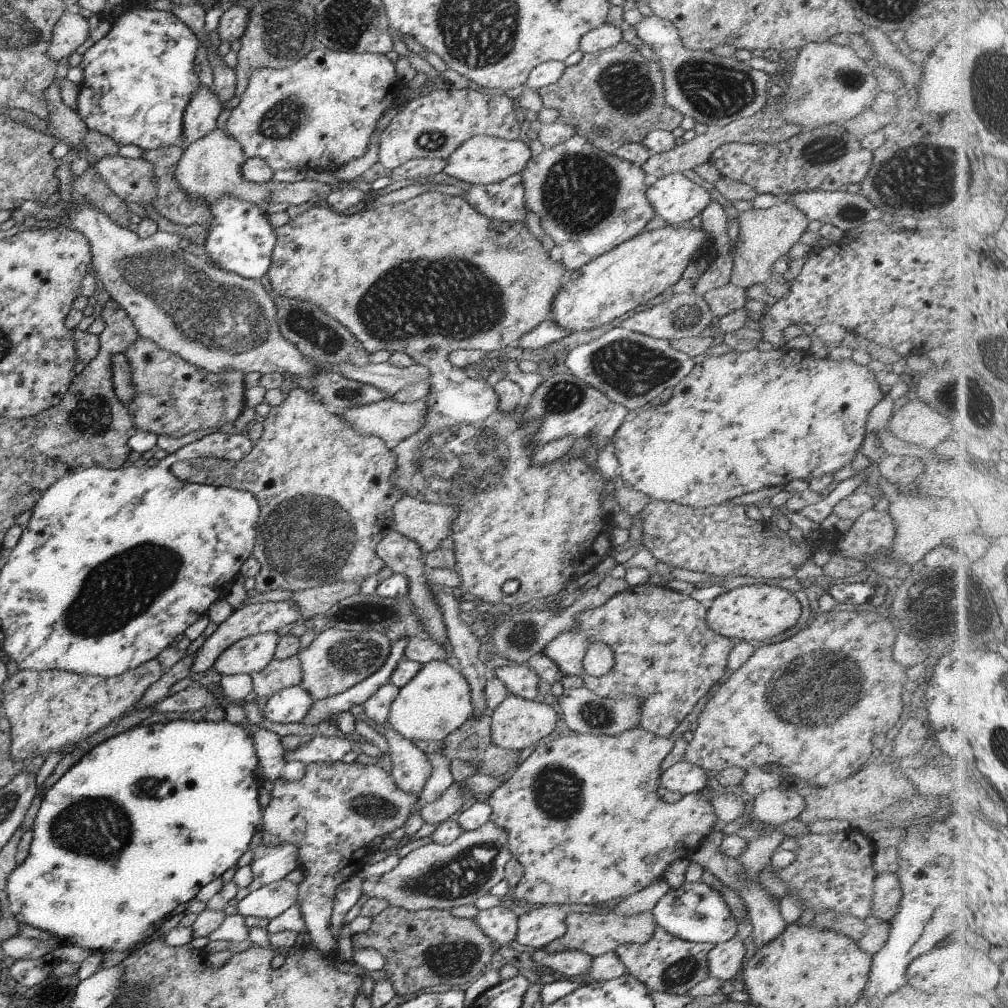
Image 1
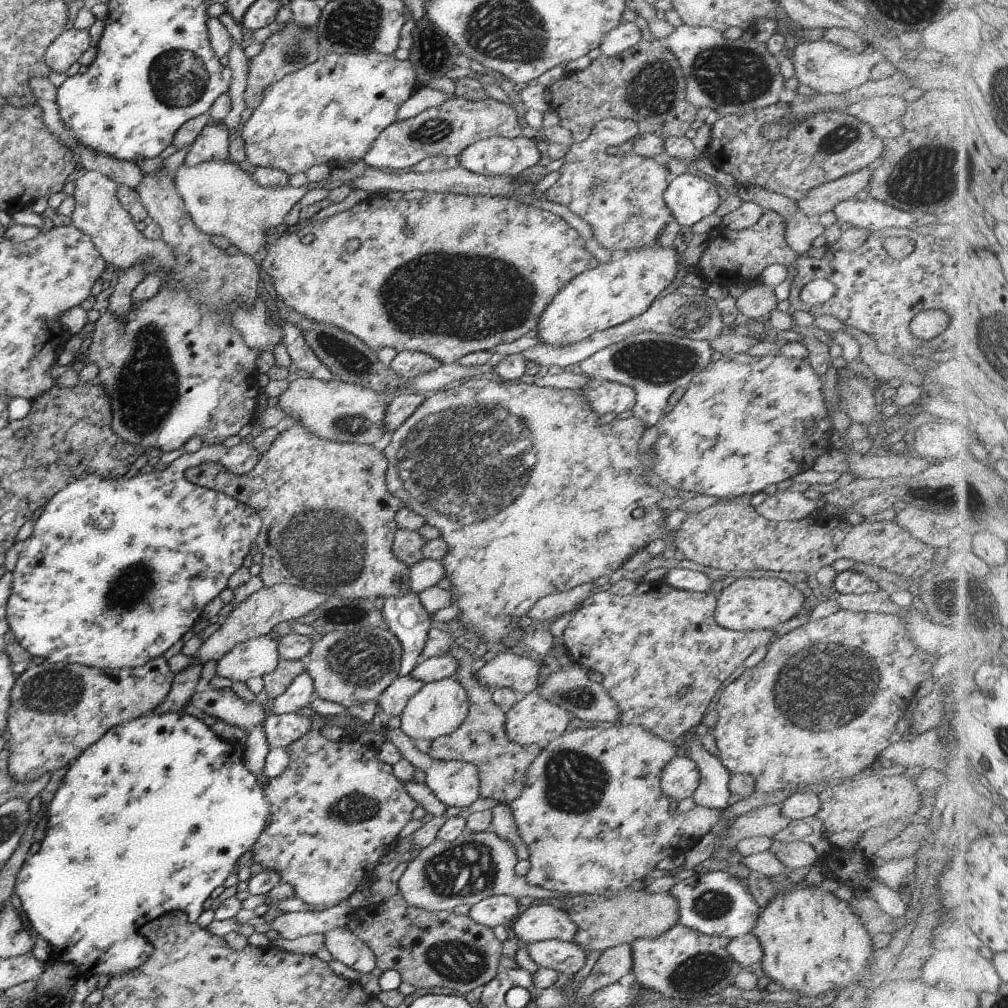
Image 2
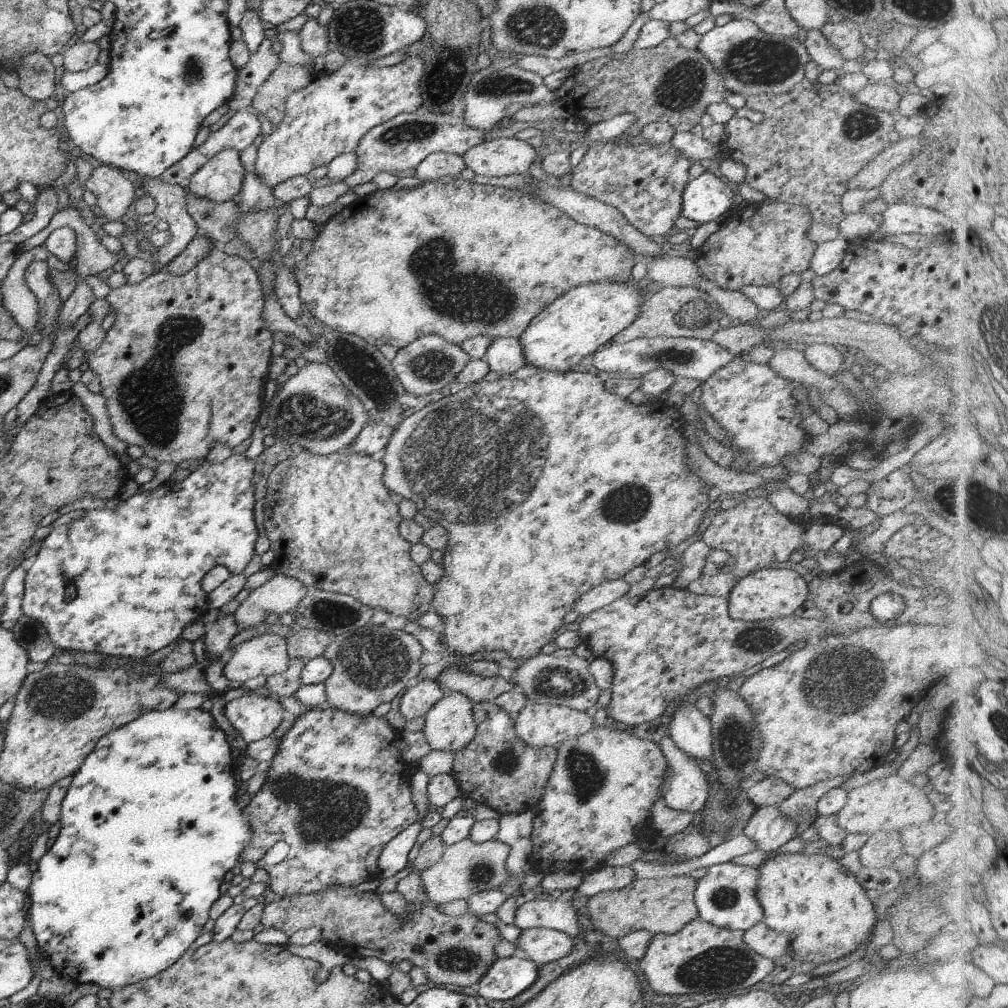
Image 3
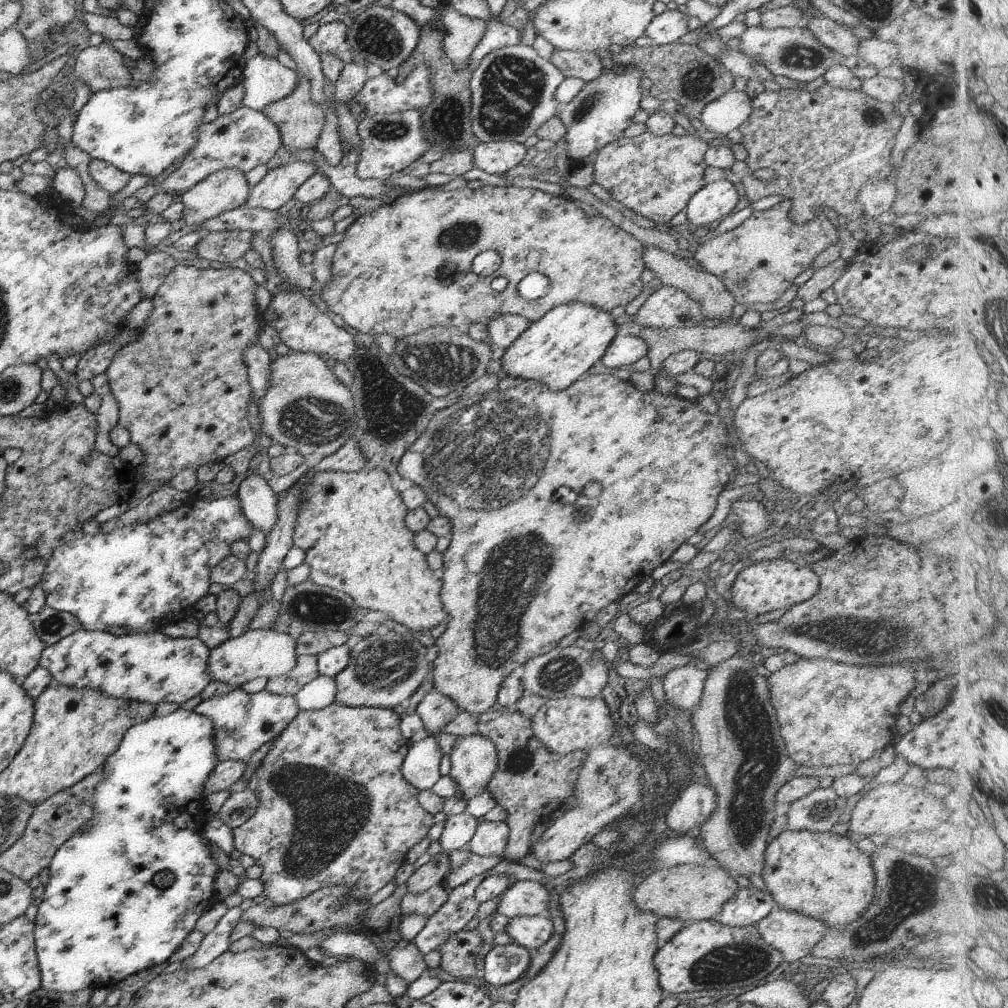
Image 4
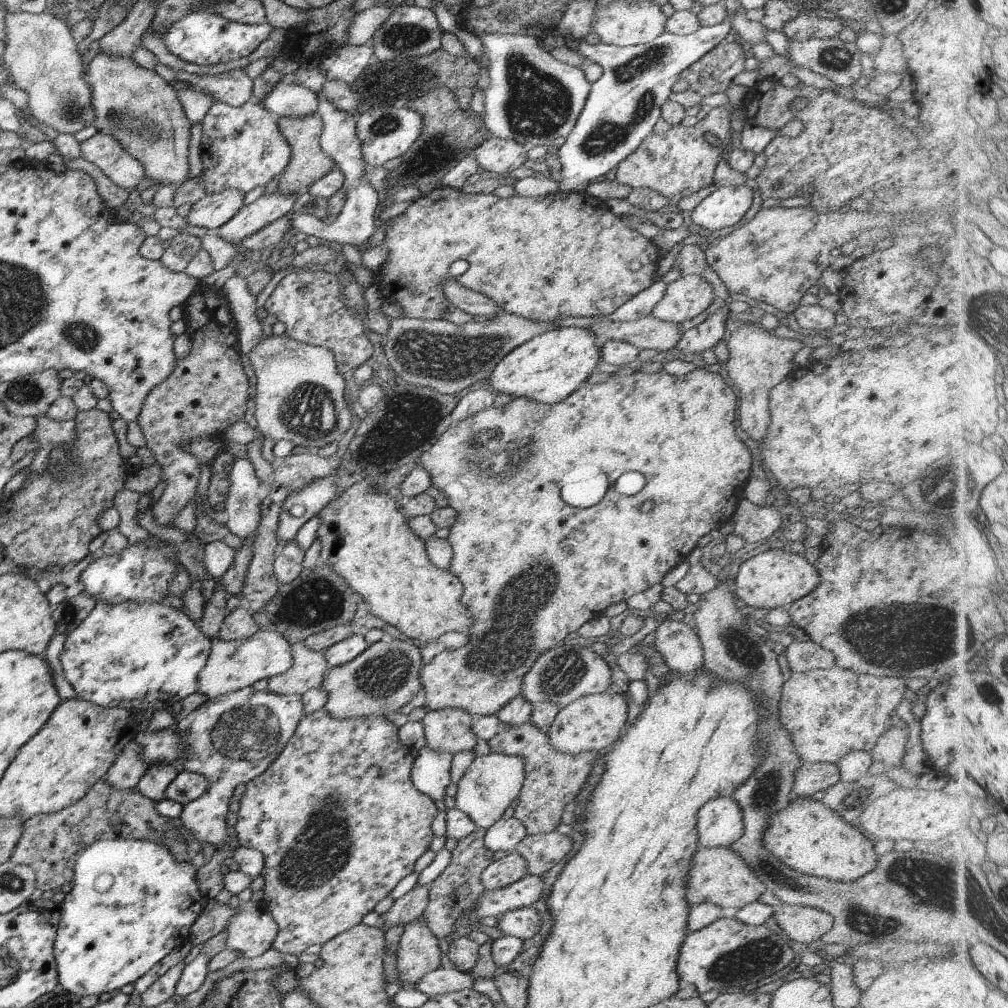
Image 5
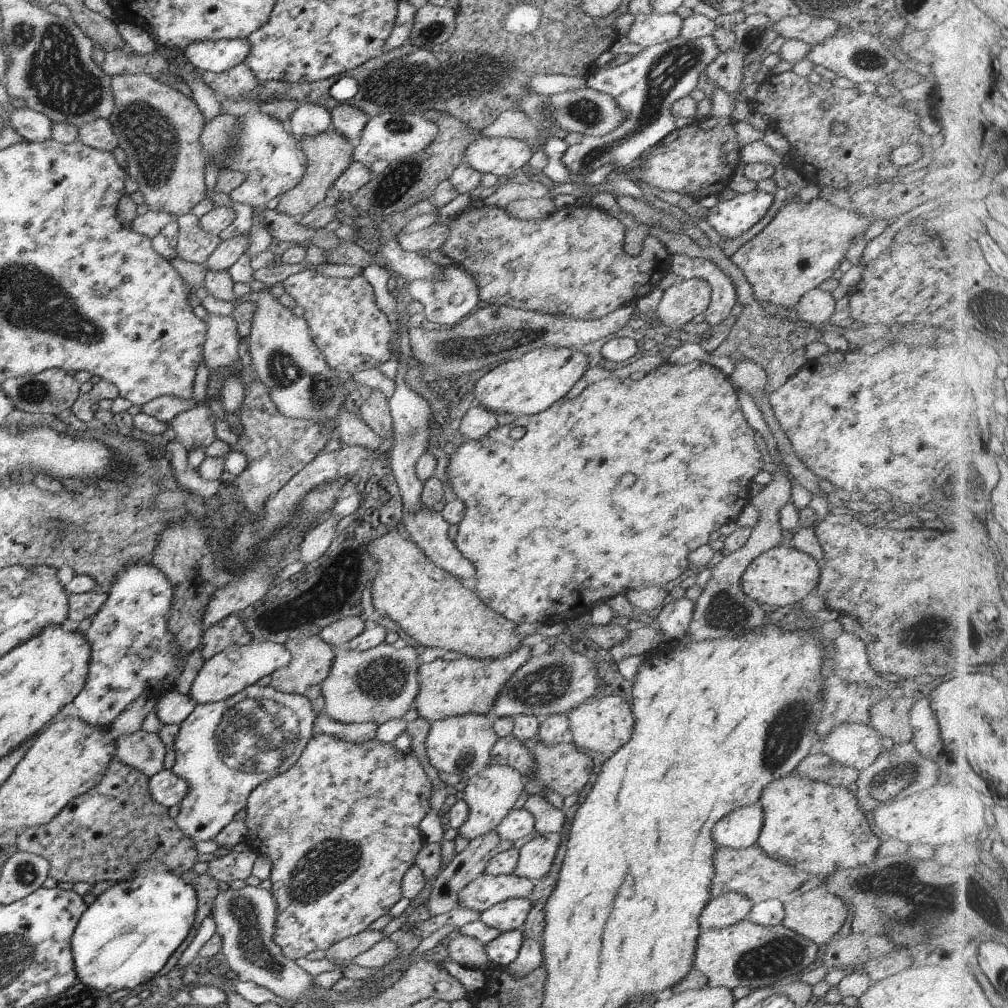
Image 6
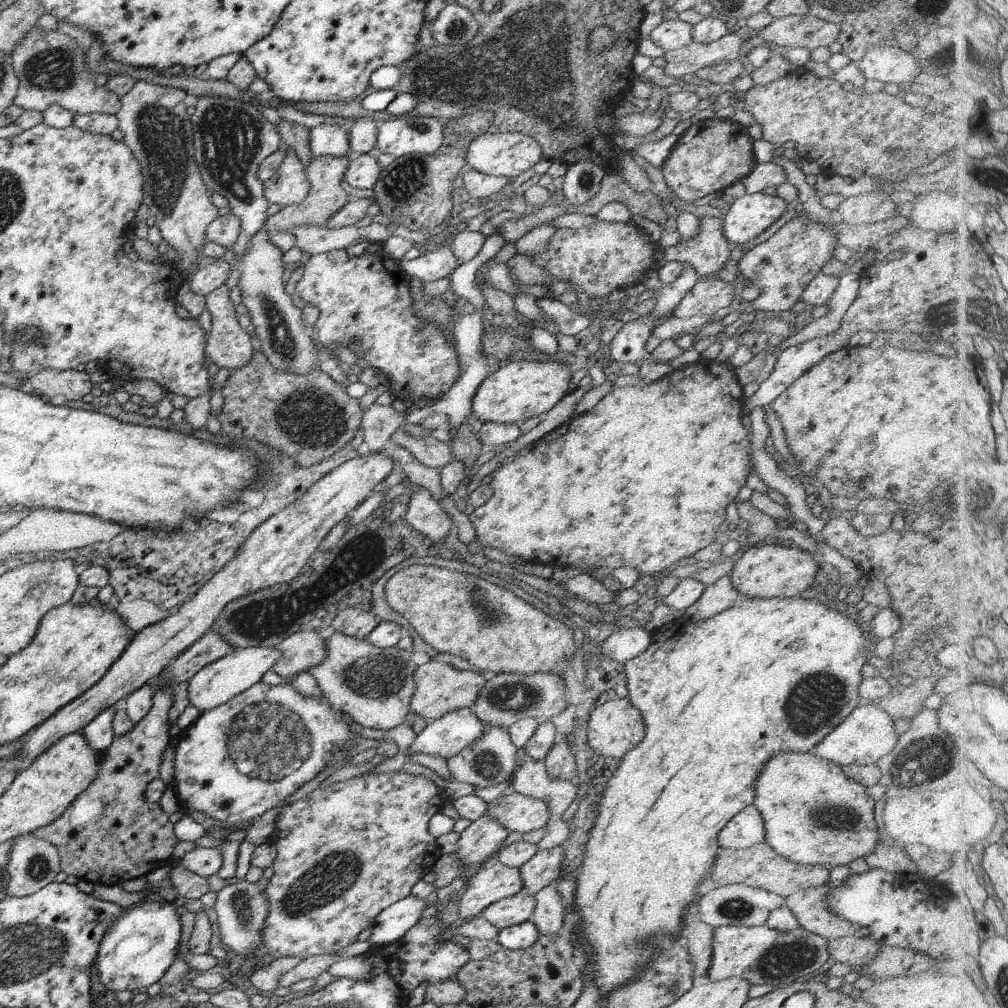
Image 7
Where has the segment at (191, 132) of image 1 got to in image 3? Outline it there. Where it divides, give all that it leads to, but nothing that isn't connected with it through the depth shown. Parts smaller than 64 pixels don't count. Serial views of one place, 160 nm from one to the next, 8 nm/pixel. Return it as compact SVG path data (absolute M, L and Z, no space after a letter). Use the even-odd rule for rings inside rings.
M223 148L189 176L187 190L197 198L226 202L239 195L243 174L238 153L233 148Z

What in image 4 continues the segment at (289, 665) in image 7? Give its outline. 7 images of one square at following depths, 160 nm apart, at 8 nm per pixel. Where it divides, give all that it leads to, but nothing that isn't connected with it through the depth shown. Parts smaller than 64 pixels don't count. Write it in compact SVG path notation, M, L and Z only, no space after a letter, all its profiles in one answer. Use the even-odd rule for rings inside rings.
M313 655L296 656L295 667L283 676L269 678L265 691L277 695L295 695L305 684L312 682L317 674L316 657Z

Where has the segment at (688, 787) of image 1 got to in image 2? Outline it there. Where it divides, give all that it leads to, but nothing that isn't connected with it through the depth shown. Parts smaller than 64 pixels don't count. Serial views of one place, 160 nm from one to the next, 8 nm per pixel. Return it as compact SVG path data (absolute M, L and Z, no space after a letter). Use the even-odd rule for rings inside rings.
M675 756L661 770L659 786L661 793L676 801L690 798L699 783L696 765L686 756Z

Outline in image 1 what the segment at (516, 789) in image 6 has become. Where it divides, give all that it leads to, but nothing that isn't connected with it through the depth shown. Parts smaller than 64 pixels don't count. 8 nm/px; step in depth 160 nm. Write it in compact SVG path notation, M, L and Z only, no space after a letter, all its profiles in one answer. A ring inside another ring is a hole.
M449 660L422 663L421 670L398 690L388 710L390 726L409 740L443 740L459 728L472 712L470 688L456 665Z

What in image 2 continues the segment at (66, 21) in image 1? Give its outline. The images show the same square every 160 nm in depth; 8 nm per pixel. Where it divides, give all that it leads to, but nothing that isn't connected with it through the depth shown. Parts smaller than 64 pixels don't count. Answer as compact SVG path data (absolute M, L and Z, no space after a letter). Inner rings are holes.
M74 27L63 30L45 50L43 54L45 65L52 72L65 73L87 48L89 48L87 30L77 30Z

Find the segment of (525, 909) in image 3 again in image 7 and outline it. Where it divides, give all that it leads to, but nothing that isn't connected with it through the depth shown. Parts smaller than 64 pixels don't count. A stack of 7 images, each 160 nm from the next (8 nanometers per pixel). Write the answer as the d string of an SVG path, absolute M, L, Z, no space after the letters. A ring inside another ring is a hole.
M493 859L470 876L464 894L457 898L460 922L479 915L492 902L515 894L521 887L519 869Z

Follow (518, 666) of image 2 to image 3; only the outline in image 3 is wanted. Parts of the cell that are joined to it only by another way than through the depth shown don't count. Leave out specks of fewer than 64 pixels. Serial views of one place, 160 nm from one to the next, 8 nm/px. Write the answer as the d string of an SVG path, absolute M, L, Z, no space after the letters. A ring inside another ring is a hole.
M539 371L529 378L510 380L486 377L471 385L464 384L459 392L445 396L413 412L392 432L380 459L384 465L382 482L388 491L413 502L416 512L443 526L447 534L446 547L439 566L443 576L435 582L432 610L443 620L440 629L441 642L461 656L463 663L477 658L511 657L513 660L529 659L546 643L553 641L557 630L563 624L563 616L570 611L577 596L585 594L593 586L609 580L624 578L629 570L643 565L654 553L677 546L695 534L703 512L710 505L707 500L708 488L695 472L689 472L691 462L685 454L681 422L683 417L676 408L657 401L643 404L629 404L621 396L606 390L604 382L589 372ZM485 516L493 520L485 522ZM519 516L519 518L517 518ZM449 665L436 678L444 690L463 694L472 704L491 702L503 692L515 689L515 684L509 680L508 673L502 672L497 676L482 678L469 674L465 670L457 670L457 666Z

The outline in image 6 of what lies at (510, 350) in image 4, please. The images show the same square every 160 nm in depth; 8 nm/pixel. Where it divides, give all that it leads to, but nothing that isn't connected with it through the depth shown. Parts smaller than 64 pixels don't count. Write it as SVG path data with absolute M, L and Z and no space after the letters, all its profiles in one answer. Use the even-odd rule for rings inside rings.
M541 347L522 354L519 358L499 363L481 376L472 388L474 402L485 410L499 414L534 415L563 396L573 388L587 369L586 350L568 347Z

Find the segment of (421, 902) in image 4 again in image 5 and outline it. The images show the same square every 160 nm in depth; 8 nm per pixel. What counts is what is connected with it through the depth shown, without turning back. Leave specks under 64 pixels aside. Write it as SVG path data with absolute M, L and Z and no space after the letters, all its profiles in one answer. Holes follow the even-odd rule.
M423 915L419 916L415 922L409 922L409 924L403 926L403 932L400 935L396 948L396 983L403 981L415 990L415 986L422 976L440 967L438 942L435 936L429 931Z

